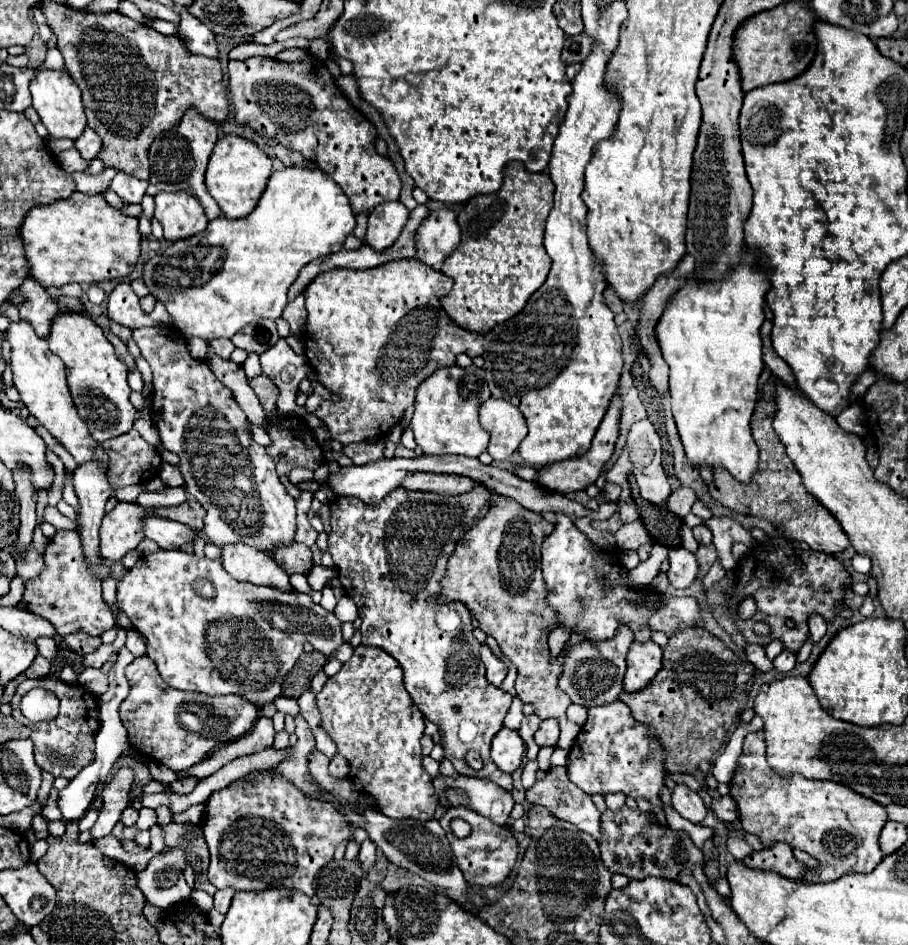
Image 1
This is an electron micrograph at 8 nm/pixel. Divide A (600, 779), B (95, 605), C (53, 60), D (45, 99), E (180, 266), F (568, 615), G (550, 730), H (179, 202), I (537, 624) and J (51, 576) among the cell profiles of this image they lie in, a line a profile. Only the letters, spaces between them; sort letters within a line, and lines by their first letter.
A
B J
C
D
E
F
G
H
I

